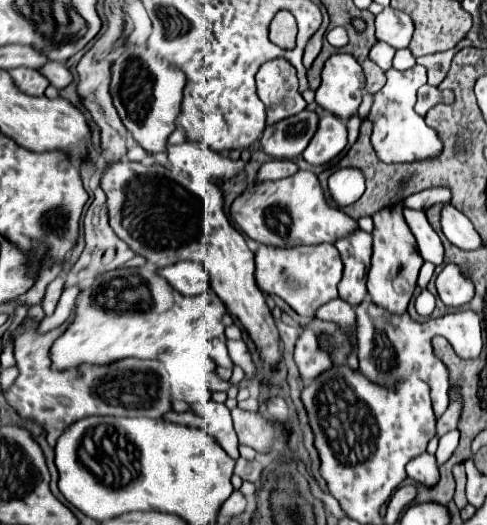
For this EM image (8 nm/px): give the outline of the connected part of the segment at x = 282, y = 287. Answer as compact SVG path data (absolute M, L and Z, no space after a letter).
M321 243L315 247L293 247L293 249L269 249L267 245L259 245L255 255L255 277L257 285L267 291L279 295L295 313L303 317L315 317L315 311L327 301L339 297L337 283L341 281L343 263L331 243Z

